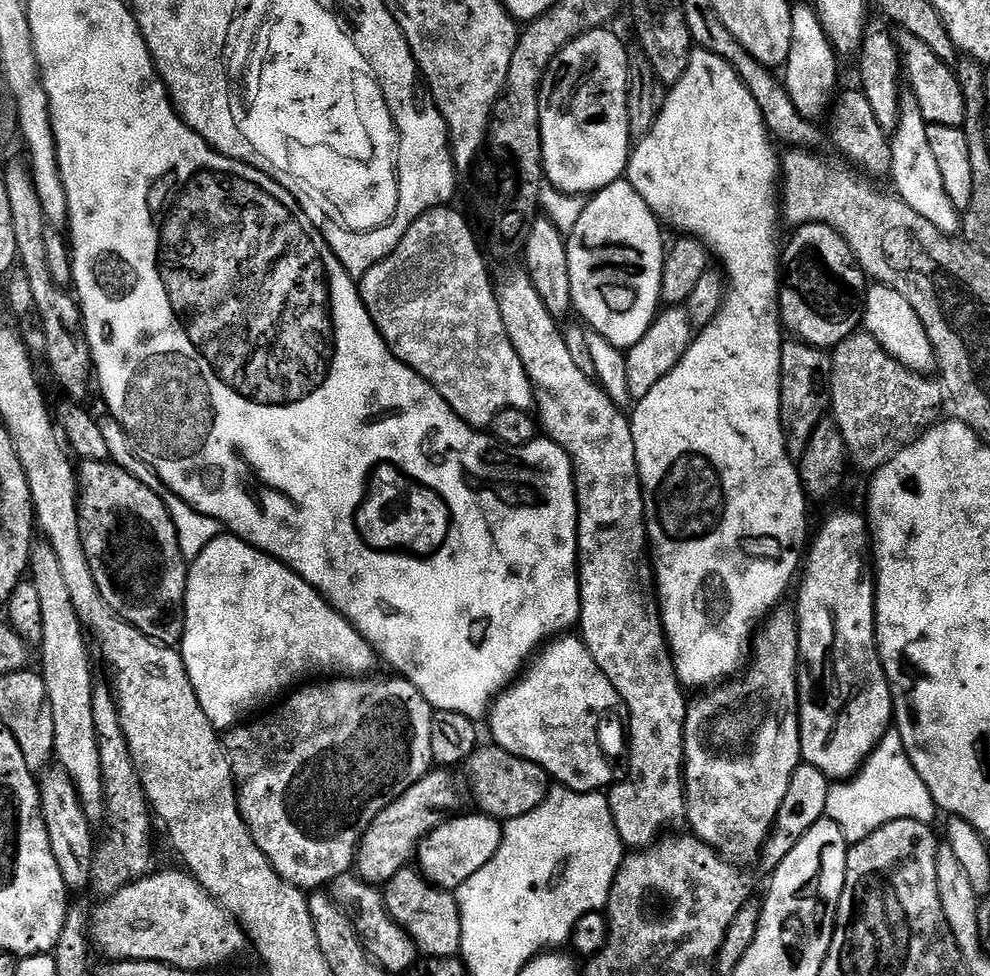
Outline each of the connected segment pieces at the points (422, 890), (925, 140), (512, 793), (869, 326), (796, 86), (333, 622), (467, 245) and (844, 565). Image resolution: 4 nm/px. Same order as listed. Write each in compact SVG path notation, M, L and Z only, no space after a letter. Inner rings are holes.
M403 868L383 885L384 905L396 925L424 956L456 956L460 950L460 907L451 891L429 884L419 871Z
M910 90L905 91L900 97L900 120L890 140L893 152L890 180L896 183L895 195L910 206L910 210L922 214L922 218L926 218L926 222L930 222L930 226L939 232L955 237L959 233L956 231L962 228L962 212L954 206L954 202L950 202L950 194L946 194L946 186L942 186L942 174L938 170L934 150L930 150L928 126L918 106L918 98L914 98Z
M495 746L477 747L466 762L468 768L468 788L476 799L481 813L501 822L530 814L545 800L550 791L550 777L537 764L523 760Z
M873 283L871 287L862 296L863 331L873 336L894 359L902 362L902 366L915 372L931 373L931 368L933 371L938 364L936 352L914 306L910 306L910 302L906 302L898 290L888 288L885 284Z
M795 5L792 9L791 20L791 42L790 54L787 55L787 62L784 65L786 76L782 78L791 101L794 102L795 109L807 120L816 122L823 119L831 109L838 87L838 54L832 46L832 42L825 33L825 28L815 9L811 5Z
M231 534L216 536L196 559L191 561L188 568L188 589L184 595L184 635L178 645L178 651L184 660L184 669L188 672L188 678L192 683L192 688L196 691L198 702L202 706L206 718L212 723L212 727L217 730L231 730L237 727L253 715L251 712L255 708L265 707L264 709L267 709L269 707L267 704L271 700L279 701L289 690L303 685L313 678L364 678L375 673L372 671L375 670L376 664L378 665L375 650L364 641L364 637L361 636L358 629L345 616L337 612L315 588L310 587L298 573L293 572L279 560L272 559L266 553L260 552L257 548Z
M441 206L432 208L426 214L422 214L406 230L402 242L390 255L382 262L378 262L373 268L365 274L358 284L360 296L364 300L366 310L374 322L374 326L380 331L380 337L386 342L386 346L396 355L397 360L403 362L408 368L414 369L427 384L432 384L438 394L452 408L452 412L458 418L462 419L469 427L484 430L494 422L498 414L502 414L508 408L513 408L519 412L527 413L533 407L532 383L530 382L510 338L506 334L506 326L502 322L500 313L500 302L497 289L494 287L494 280L488 277L488 264L484 261L484 256L480 253L480 248L476 245L476 236L472 233L472 228L468 225L468 220L460 212L455 212L452 206Z
M840 512L811 537L798 576L796 634L798 636L798 751L803 763L822 770L836 782L844 782L859 769L876 741L893 723L892 692L876 649L876 586L870 563L870 525L863 515Z

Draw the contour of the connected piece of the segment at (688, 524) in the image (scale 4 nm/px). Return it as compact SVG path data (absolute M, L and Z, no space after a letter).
M693 47L686 74L682 74L680 81L667 89L660 105L660 113L652 124L652 133L641 144L639 141L631 149L626 179L646 202L646 206L650 206L652 213L665 225L673 224L678 230L677 233L685 237L696 237L715 259L717 256L725 264L722 271L726 277L726 295L720 313L693 339L678 366L674 366L674 370L670 370L670 374L666 374L666 378L662 378L662 382L658 382L658 386L654 386L654 390L646 394L646 398L638 401L636 409L630 412L630 419L636 451L636 469L640 472L640 487L644 489L644 522L648 526L650 560L654 565L654 588L658 593L660 621L664 623L664 635L672 653L676 679L685 689L708 690L735 677L732 675L736 671L739 673L749 663L750 649L754 644L754 629L783 601L780 599L783 598L788 583L791 580L793 583L801 567L802 553L810 536L810 532L807 532L809 501L806 499L804 486L800 483L797 465L784 445L784 431L780 425L782 281L780 264L776 259L779 258L780 252L782 256L782 248L781 245L780 248L776 245L776 216L778 220L778 181L782 176L782 160L778 152L776 156L776 148L772 145L773 137L768 131L758 102L754 102L754 94L750 94L748 87L740 80L740 75L728 65L727 60L718 58L718 54L707 52L705 48Z

